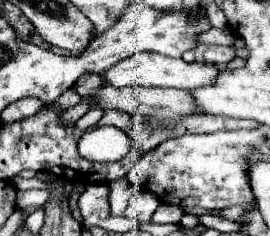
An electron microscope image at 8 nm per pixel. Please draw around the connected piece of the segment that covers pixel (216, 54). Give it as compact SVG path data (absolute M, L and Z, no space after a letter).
M210 45L210 47L206 49L204 61L206 61L206 63L212 63L212 65L218 65L218 67L224 67L224 65L226 65L226 63L230 63L234 57L236 57L236 53L234 53L234 49L232 49L232 47Z

